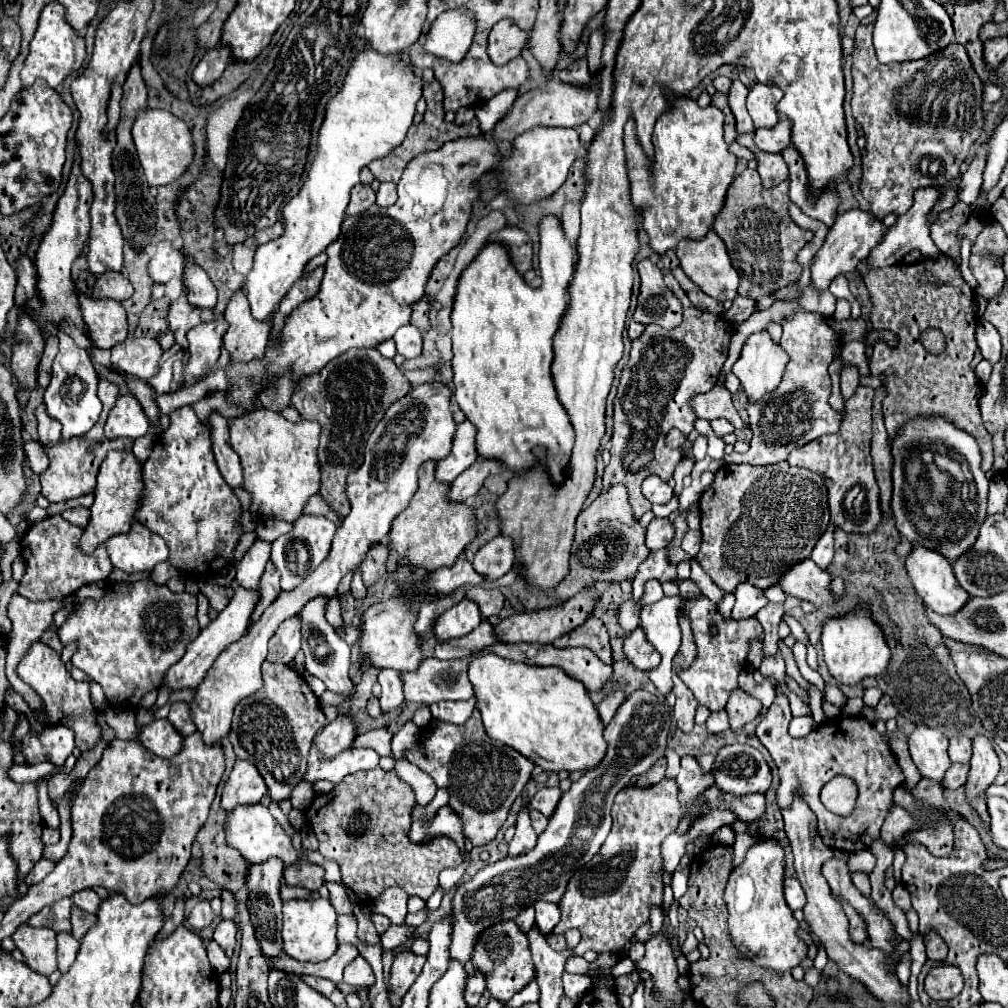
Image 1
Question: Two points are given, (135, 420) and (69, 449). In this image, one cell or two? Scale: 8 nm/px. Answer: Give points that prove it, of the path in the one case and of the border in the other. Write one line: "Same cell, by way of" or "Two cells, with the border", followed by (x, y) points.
Two cells, with the border (119, 397), (116, 405), (108, 414), (104, 426), (104, 434), (110, 440), (123, 438), (132, 439), (133, 441)

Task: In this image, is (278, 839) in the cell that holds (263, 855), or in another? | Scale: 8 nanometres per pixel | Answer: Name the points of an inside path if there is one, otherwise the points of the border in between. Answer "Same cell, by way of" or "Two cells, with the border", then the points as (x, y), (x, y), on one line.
Same cell, by way of (271, 846)

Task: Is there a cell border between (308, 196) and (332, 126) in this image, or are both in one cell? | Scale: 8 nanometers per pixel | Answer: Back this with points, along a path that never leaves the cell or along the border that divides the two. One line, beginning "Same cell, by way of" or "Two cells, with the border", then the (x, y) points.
Same cell, by way of (331, 163)

